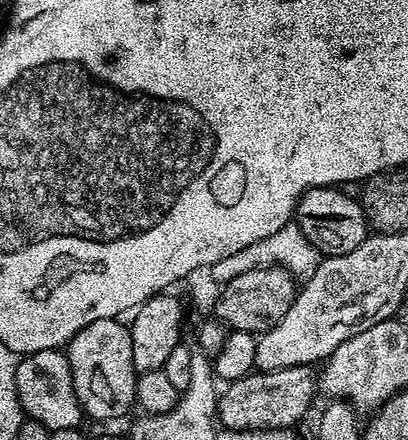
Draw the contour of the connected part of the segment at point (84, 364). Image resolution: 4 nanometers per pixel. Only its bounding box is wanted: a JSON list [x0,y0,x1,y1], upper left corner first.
[66,318,138,423]

